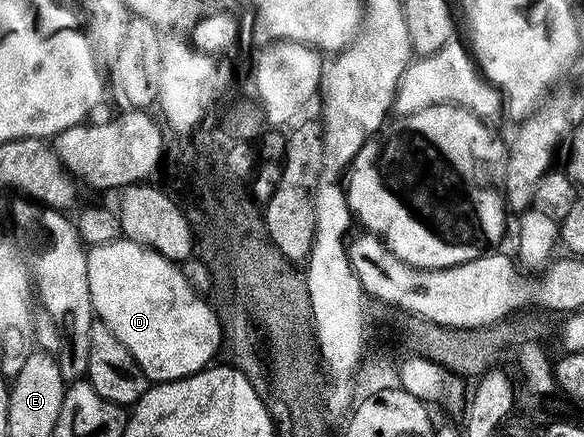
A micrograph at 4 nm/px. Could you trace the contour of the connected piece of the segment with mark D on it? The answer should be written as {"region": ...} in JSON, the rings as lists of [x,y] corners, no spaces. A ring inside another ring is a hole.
{"region":[[[119,240],[89,247],[88,288],[92,296],[97,321],[103,322],[128,348],[151,383],[175,382],[205,370],[215,361],[214,353],[224,342],[224,326],[219,315],[197,294],[189,277],[169,258],[160,256],[155,250],[141,246],[139,242]]]}

